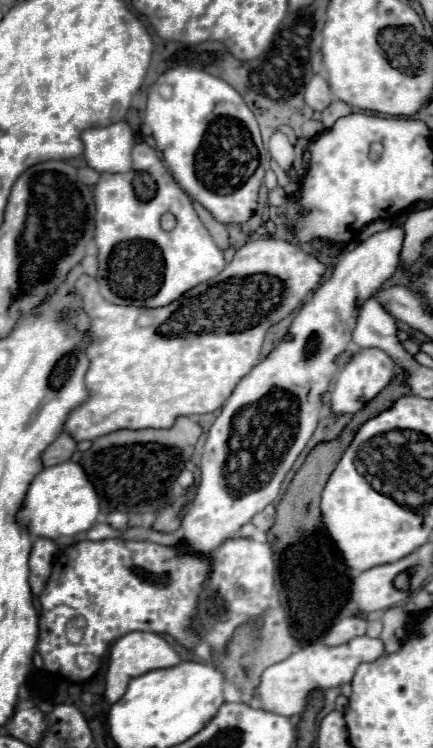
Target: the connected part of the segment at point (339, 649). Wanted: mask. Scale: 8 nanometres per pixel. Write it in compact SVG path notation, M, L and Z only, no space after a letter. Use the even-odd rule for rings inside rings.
M359 636L349 640L347 644L341 646L325 646L321 642L309 644L305 648L301 648L299 652L295 652L293 656L289 656L283 662L277 662L273 666L269 666L263 674L261 674L261 682L255 688L255 698L261 702L261 708L267 712L277 712L279 716L295 716L301 714L303 708L307 706L307 696L311 690L319 688L333 688L333 686L341 686L345 682L351 682L355 668L363 662L375 662L379 656L385 654L385 646L381 638L369 638L369 636Z

